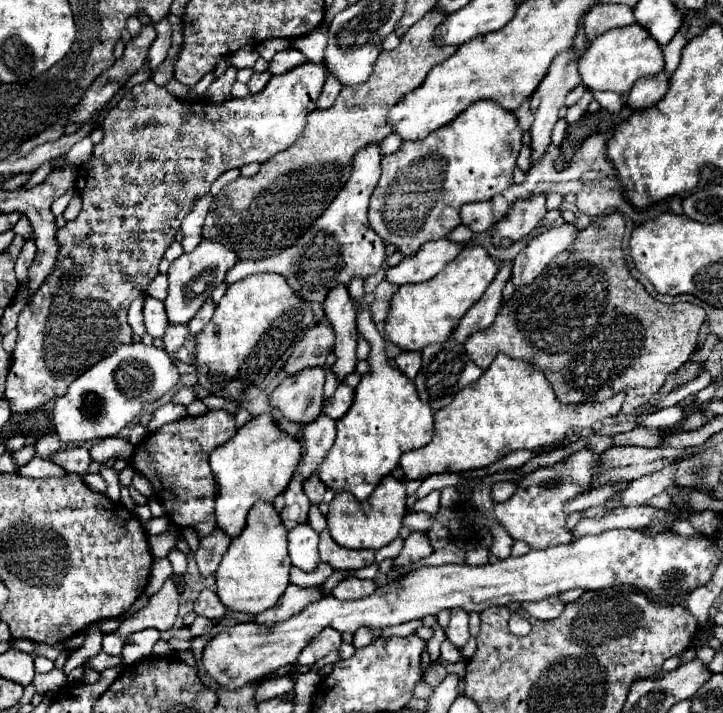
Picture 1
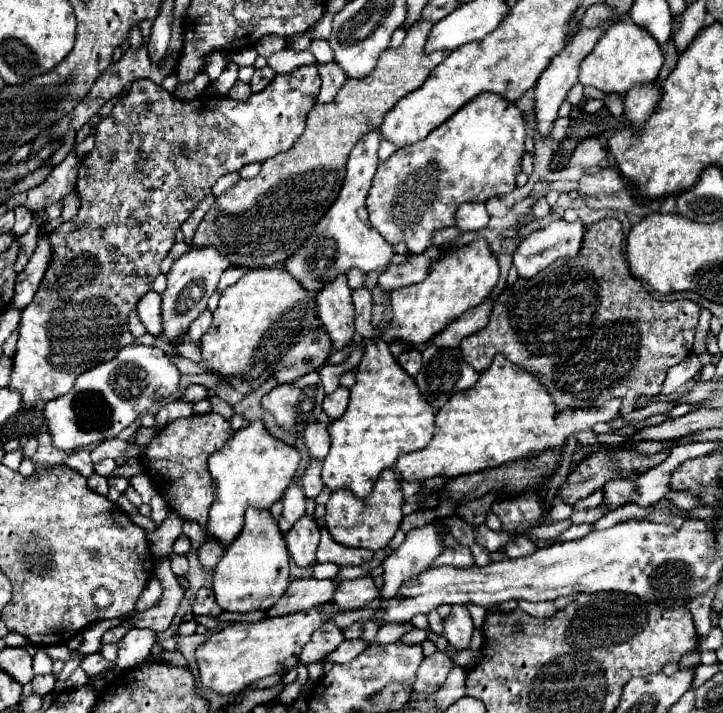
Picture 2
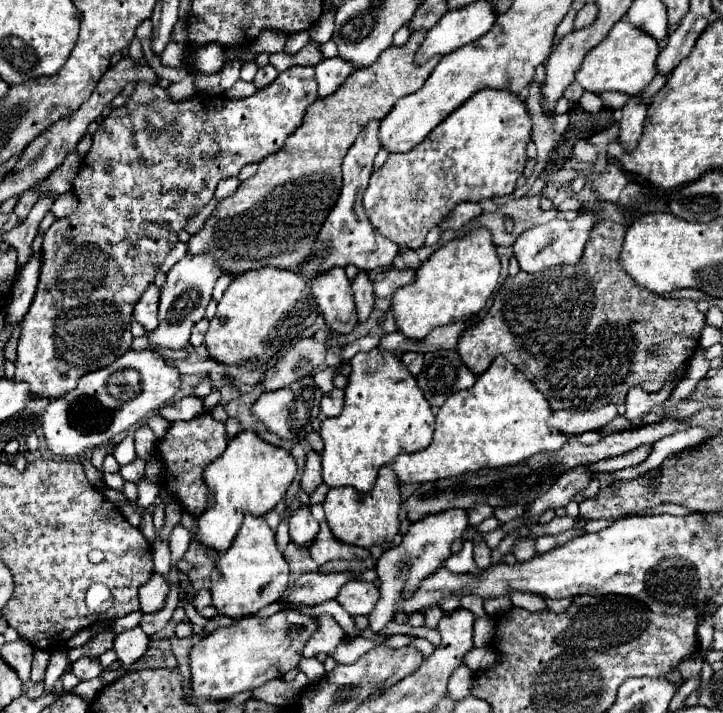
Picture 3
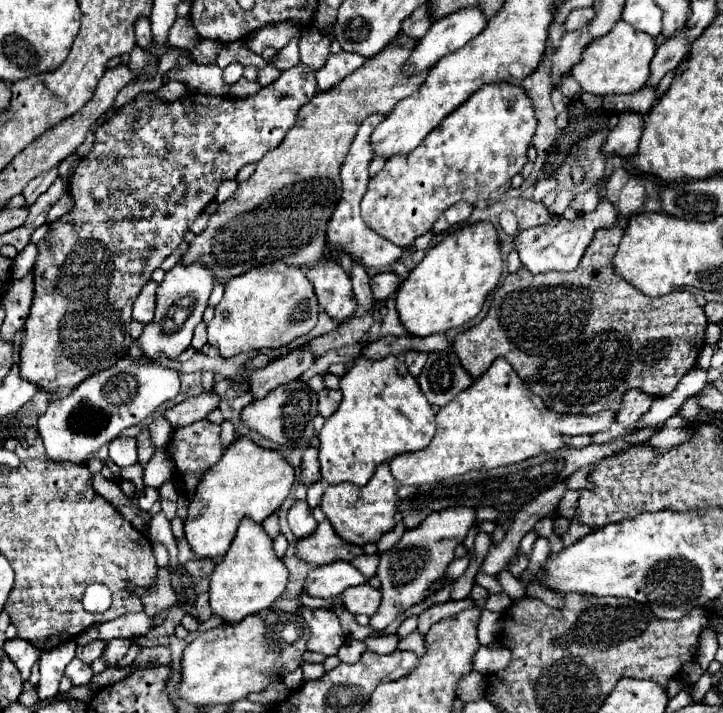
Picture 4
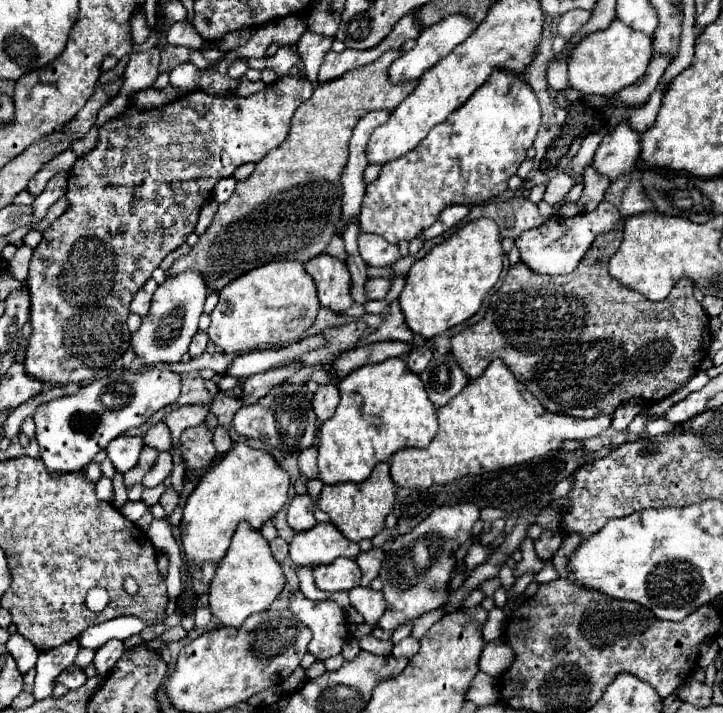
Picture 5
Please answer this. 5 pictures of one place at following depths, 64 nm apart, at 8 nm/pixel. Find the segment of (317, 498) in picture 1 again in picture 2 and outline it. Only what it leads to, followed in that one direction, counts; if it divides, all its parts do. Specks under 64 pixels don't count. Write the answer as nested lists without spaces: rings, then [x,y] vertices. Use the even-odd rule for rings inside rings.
[[[312,458],[302,476],[302,490],[308,498],[316,498],[324,488],[324,482],[320,480],[320,464],[322,464],[322,460]]]

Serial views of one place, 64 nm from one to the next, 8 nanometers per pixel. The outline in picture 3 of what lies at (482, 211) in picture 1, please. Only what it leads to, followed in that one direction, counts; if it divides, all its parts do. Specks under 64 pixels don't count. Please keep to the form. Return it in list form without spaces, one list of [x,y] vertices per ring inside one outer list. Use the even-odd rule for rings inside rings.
[[[462,202],[462,204],[458,204],[442,222],[440,222],[440,230],[458,230],[458,228],[462,228],[470,218],[474,218],[474,216],[478,216],[482,212],[482,208],[480,208],[480,204],[474,204],[474,202]]]

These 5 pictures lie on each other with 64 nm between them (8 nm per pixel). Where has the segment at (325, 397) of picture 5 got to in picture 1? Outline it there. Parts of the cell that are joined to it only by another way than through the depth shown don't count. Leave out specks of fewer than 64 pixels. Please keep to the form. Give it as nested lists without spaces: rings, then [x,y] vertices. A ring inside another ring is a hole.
[[[340,384],[338,390],[334,392],[334,396],[324,402],[324,412],[332,420],[340,420],[348,412],[348,408],[352,404],[352,396],[354,396],[354,388],[350,388],[346,384]]]

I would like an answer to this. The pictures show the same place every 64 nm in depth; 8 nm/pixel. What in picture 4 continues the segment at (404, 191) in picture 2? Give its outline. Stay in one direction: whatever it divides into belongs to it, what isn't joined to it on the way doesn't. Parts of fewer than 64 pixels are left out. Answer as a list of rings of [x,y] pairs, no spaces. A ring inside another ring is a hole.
[[[510,82],[486,84],[456,108],[456,112],[448,114],[446,120],[440,122],[440,128],[434,128],[420,148],[414,148],[408,156],[392,156],[392,160],[386,160],[384,168],[370,178],[368,190],[362,198],[362,218],[366,226],[396,246],[412,246],[418,236],[432,230],[438,216],[452,204],[498,200],[510,188],[510,180],[528,162],[526,150],[536,132],[536,124],[534,104],[522,86]]]

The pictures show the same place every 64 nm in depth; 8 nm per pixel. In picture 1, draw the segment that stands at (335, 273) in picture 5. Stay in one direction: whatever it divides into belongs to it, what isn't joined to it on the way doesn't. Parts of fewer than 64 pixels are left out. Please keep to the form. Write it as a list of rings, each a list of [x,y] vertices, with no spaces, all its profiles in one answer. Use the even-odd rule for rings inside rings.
[[[338,284],[326,294],[322,308],[324,318],[330,322],[336,334],[334,354],[338,360],[332,370],[336,372],[338,380],[342,380],[346,374],[354,372],[356,366],[356,306],[352,296],[348,294],[348,288],[344,284]]]

